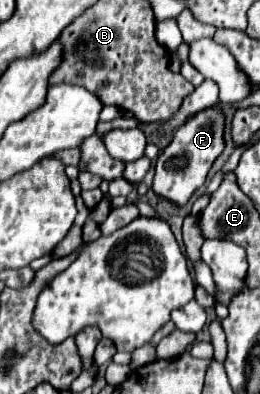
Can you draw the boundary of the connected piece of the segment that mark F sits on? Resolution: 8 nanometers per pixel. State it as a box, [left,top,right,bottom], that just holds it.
[153,108,223,206]

